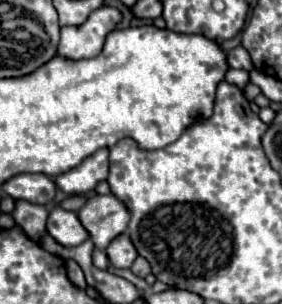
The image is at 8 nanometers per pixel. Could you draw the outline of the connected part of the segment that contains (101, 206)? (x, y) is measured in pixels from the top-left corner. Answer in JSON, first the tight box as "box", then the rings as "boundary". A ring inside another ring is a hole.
{"box":[79,194,129,250],"boundary":[[[97,194],[91,196],[79,210],[79,220],[89,232],[95,246],[99,250],[105,250],[113,238],[125,232],[129,224],[129,210],[115,194]]]}

